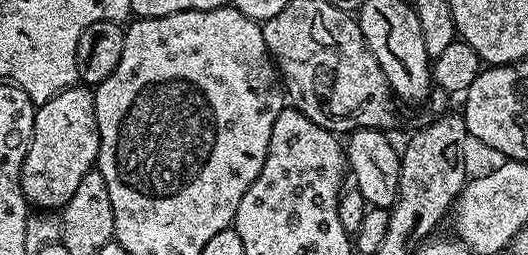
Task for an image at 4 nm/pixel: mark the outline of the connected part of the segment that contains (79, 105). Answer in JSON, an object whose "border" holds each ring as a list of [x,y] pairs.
{"border":[[[88,89],[61,90],[52,100],[41,103],[34,112],[34,135],[22,165],[22,195],[31,207],[57,211],[72,200],[72,192],[98,161],[98,125],[94,115],[94,96]]]}

